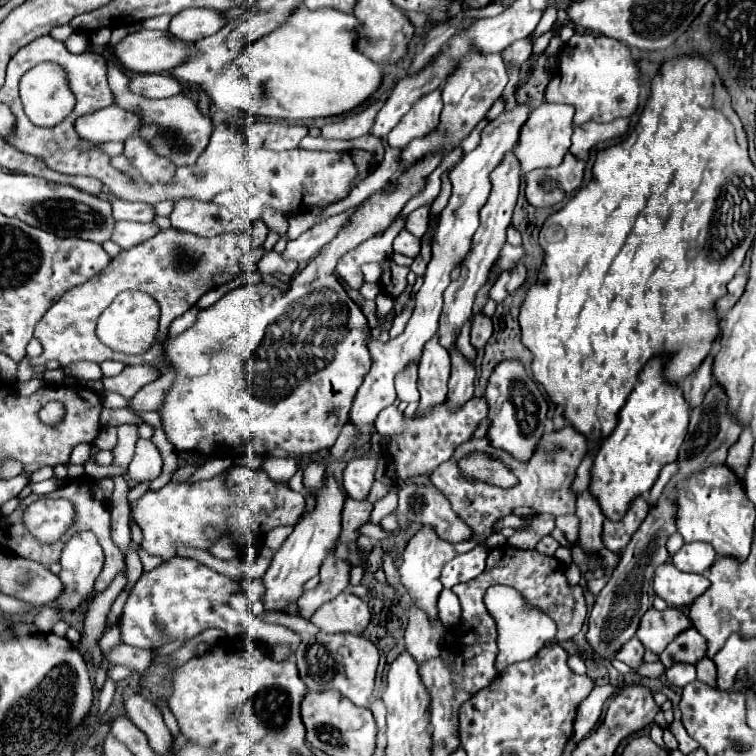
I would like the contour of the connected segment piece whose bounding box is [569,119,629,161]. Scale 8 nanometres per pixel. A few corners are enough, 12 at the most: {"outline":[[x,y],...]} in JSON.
{"outline":[[629,119],[611,123],[585,123],[575,127],[569,151],[587,161],[597,145],[613,137],[623,137]]}

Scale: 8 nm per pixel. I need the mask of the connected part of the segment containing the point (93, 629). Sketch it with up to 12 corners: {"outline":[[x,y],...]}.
{"outline":[[127,571],[93,599],[85,617],[81,649],[101,639],[105,617],[115,597],[127,585]]}

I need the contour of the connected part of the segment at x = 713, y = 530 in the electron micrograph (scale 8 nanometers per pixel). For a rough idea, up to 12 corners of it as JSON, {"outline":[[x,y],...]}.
{"outline":[[727,465],[677,483],[677,533],[745,559],[755,507]]}

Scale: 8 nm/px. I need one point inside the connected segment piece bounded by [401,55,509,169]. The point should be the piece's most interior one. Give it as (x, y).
(468, 95)

